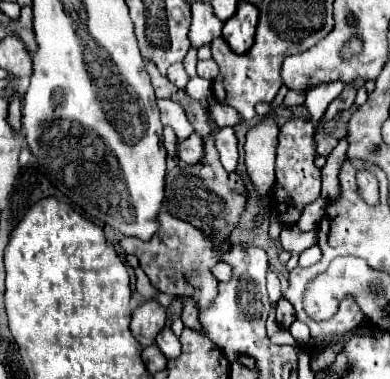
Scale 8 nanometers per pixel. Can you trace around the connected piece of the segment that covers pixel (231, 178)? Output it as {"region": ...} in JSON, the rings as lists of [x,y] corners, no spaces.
{"region":[[[145,59],[145,69],[147,69],[147,73],[151,77],[151,83],[153,83],[153,89],[155,89],[155,93],[159,93],[159,97],[165,97],[165,99],[171,99],[171,101],[177,101],[177,103],[183,105],[183,109],[189,117],[189,123],[195,125],[195,133],[199,133],[203,137],[203,145],[205,145],[205,155],[201,157],[201,161],[197,165],[183,167],[183,169],[175,171],[177,175],[167,175],[163,209],[169,211],[173,217],[191,223],[197,229],[205,229],[205,231],[215,233],[217,241],[223,241],[225,237],[229,237],[235,223],[239,221],[239,215],[243,213],[245,185],[243,185],[243,181],[237,173],[227,173],[221,167],[219,153],[215,149],[213,127],[209,125],[207,113],[205,113],[205,107],[201,105],[201,101],[185,97],[185,91],[181,93],[179,89],[175,89],[169,79],[161,77],[161,73],[157,71],[157,65],[153,65],[153,61]]]}

